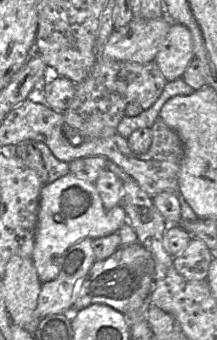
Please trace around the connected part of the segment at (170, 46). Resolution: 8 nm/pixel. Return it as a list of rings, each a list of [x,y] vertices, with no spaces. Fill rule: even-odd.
[[[172,23],[155,58],[155,63],[166,82],[182,78],[194,58],[190,30],[184,25]]]

